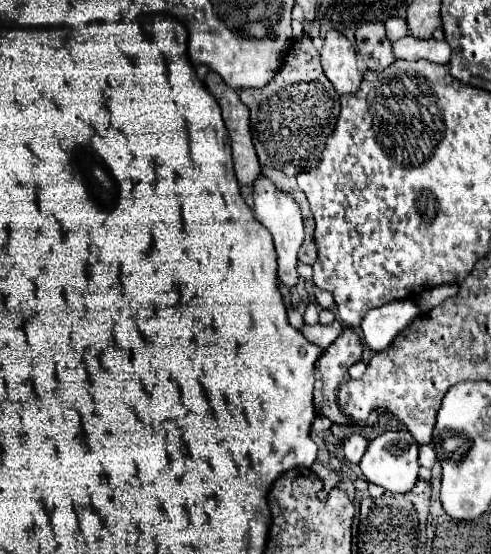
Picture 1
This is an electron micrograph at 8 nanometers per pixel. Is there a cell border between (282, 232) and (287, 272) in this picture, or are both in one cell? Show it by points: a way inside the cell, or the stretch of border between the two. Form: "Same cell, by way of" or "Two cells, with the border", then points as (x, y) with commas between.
Same cell, by way of (289, 256)

